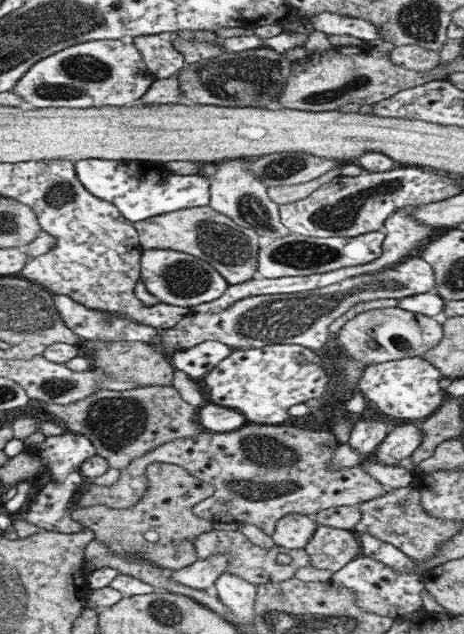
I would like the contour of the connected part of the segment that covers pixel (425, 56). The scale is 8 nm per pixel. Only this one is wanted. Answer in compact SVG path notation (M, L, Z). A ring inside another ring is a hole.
M419 45L395 46L390 52L390 60L395 65L417 72L429 72L439 65L439 53Z

